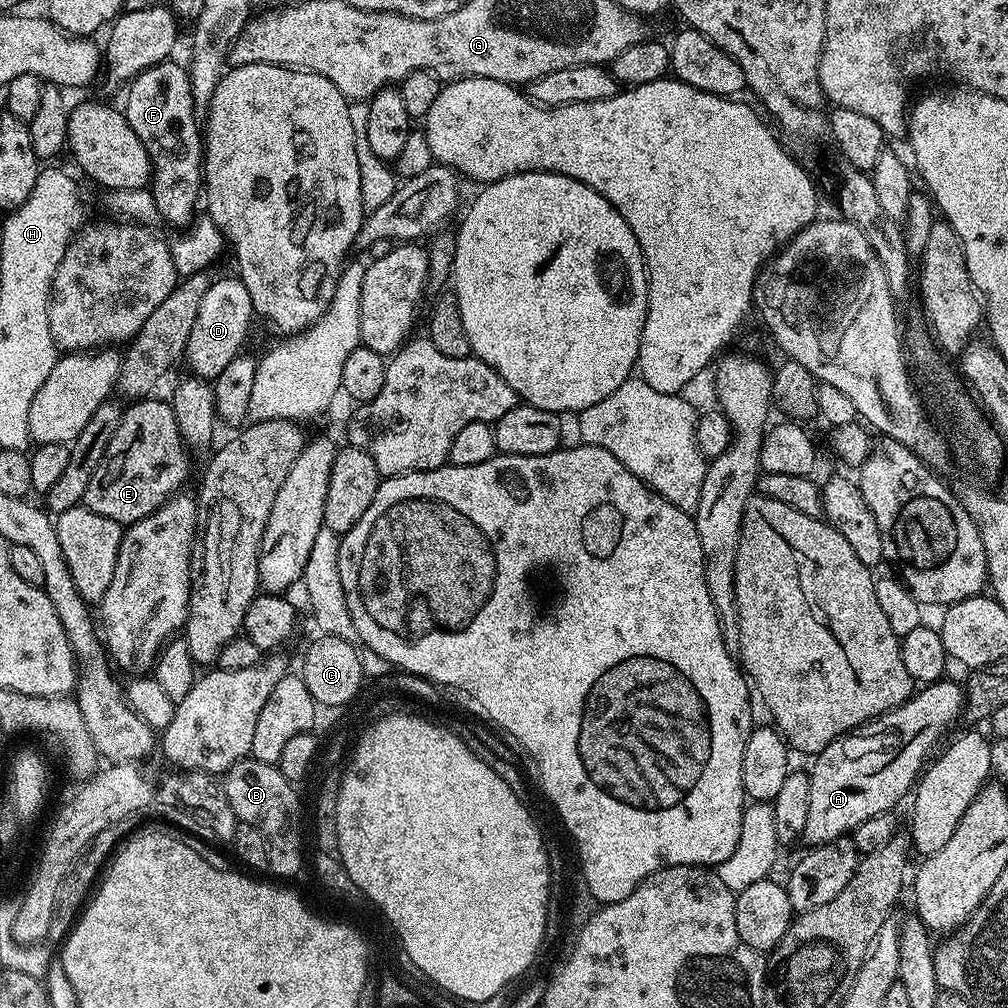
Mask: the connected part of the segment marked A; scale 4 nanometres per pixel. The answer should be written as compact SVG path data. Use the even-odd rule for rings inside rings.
M948 679L923 685L913 691L911 698L902 706L869 720L867 724L860 725L858 730L840 736L821 752L815 753L813 760L816 761L810 767L810 811L806 814L803 835L805 841L809 840L809 845L829 844L831 840L847 837L862 822L883 812L892 812L895 804L915 789L930 757L937 751L936 743L940 735L955 722L956 716L958 720L964 710L963 687Z

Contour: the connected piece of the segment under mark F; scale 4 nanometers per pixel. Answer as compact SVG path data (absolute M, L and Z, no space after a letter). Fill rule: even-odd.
M175 59L163 60L160 64L152 64L144 72L140 72L127 85L128 97L122 103L122 111L130 122L130 130L138 134L138 142L146 146L146 154L152 163L152 178L150 191L154 202L158 206L158 214L163 223L173 224L176 230L184 230L193 223L196 212L196 199L202 196L204 182L204 144L202 128L196 124L198 109L194 102L194 94L190 90L192 79L188 76L188 69L183 63L175 64Z

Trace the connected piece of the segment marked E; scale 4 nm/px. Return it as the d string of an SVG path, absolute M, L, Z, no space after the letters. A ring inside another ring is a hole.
M145 398L123 409L118 430L110 438L102 462L86 486L83 507L127 526L158 510L188 480L192 472L190 449L185 444L174 410L167 399Z

